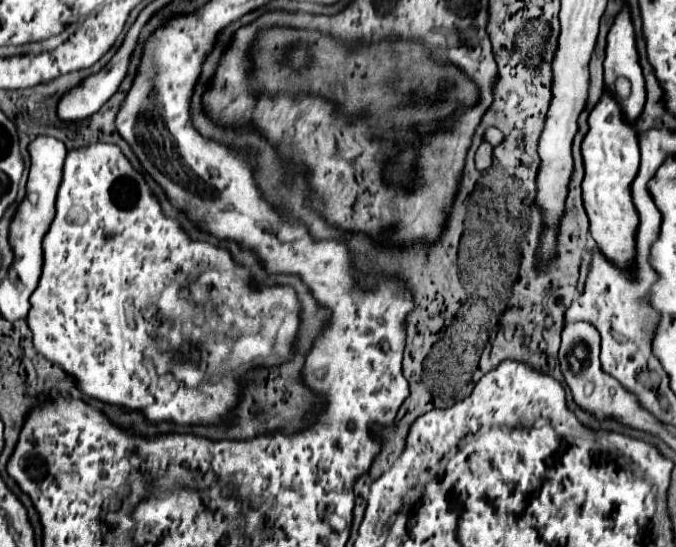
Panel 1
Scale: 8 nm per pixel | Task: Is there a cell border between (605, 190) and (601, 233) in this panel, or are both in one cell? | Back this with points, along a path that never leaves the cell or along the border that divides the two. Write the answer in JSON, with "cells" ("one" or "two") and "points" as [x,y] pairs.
{"cells":"one","points":[[607,212]]}

